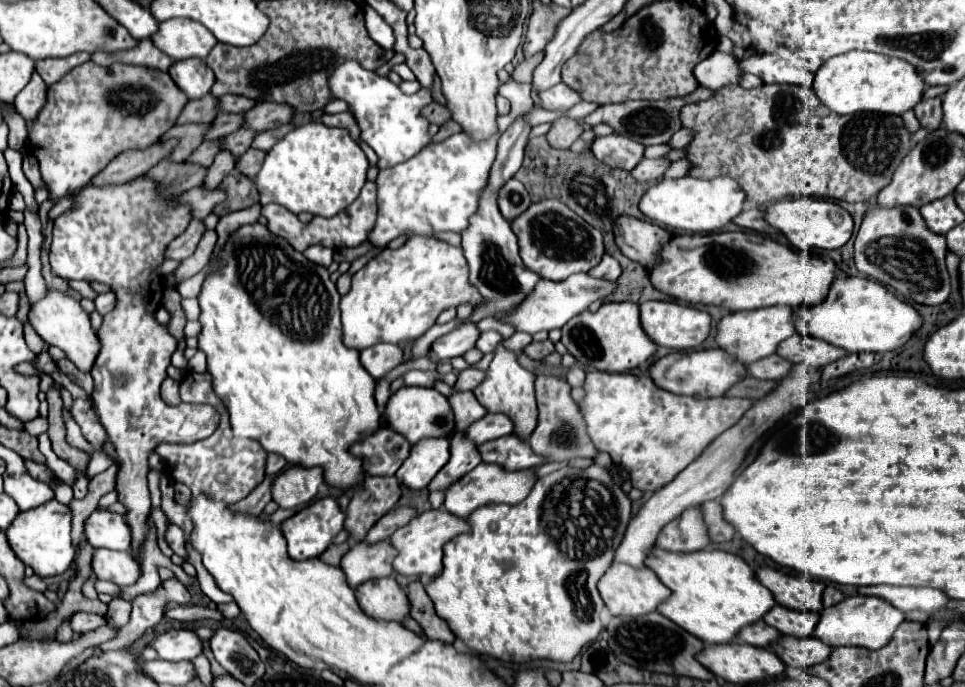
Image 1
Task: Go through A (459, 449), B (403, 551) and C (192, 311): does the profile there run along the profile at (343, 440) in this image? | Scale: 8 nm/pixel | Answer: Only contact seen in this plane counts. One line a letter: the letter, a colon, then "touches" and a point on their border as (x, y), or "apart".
A: apart
B: apart
C: touches (199, 307)

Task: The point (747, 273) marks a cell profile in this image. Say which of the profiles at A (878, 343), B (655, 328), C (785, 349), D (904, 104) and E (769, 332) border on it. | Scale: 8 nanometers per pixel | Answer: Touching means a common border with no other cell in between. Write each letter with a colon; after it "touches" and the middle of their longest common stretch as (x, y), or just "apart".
A: touches (821, 301)
B: touches (683, 302)
C: apart
D: apart
E: touches (761, 307)

